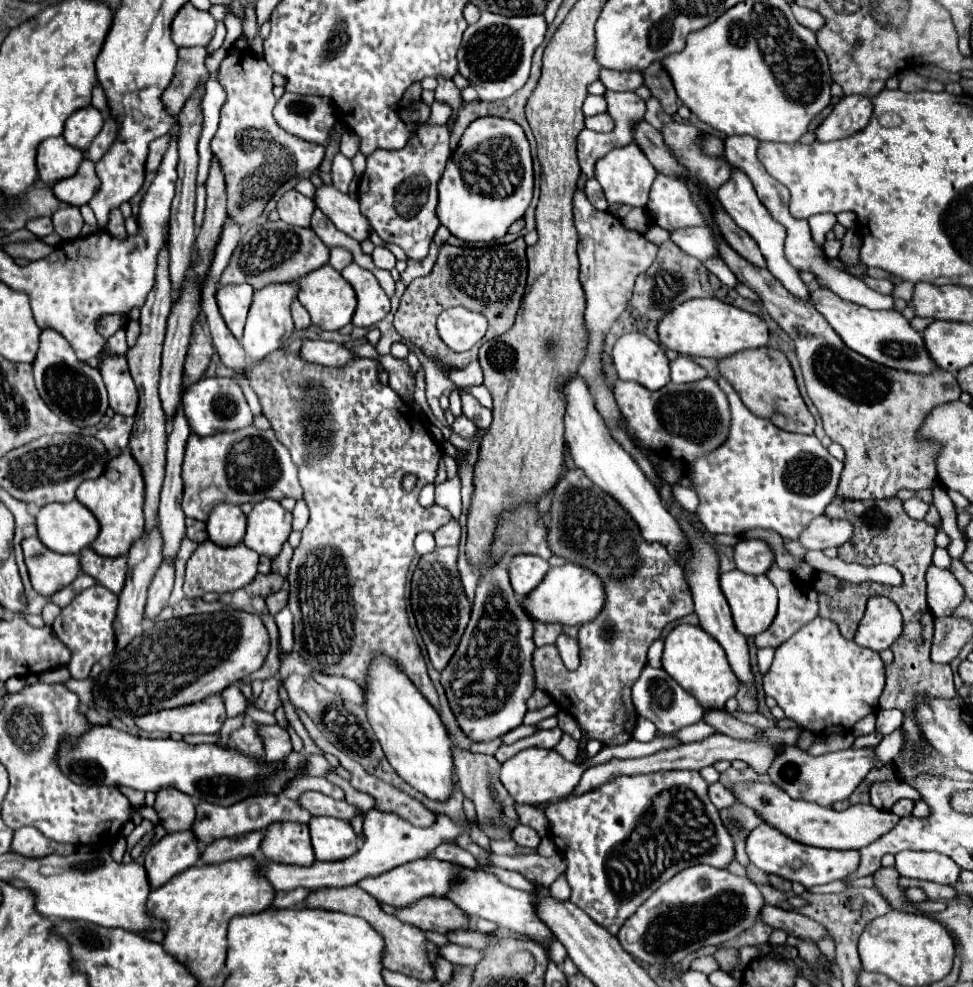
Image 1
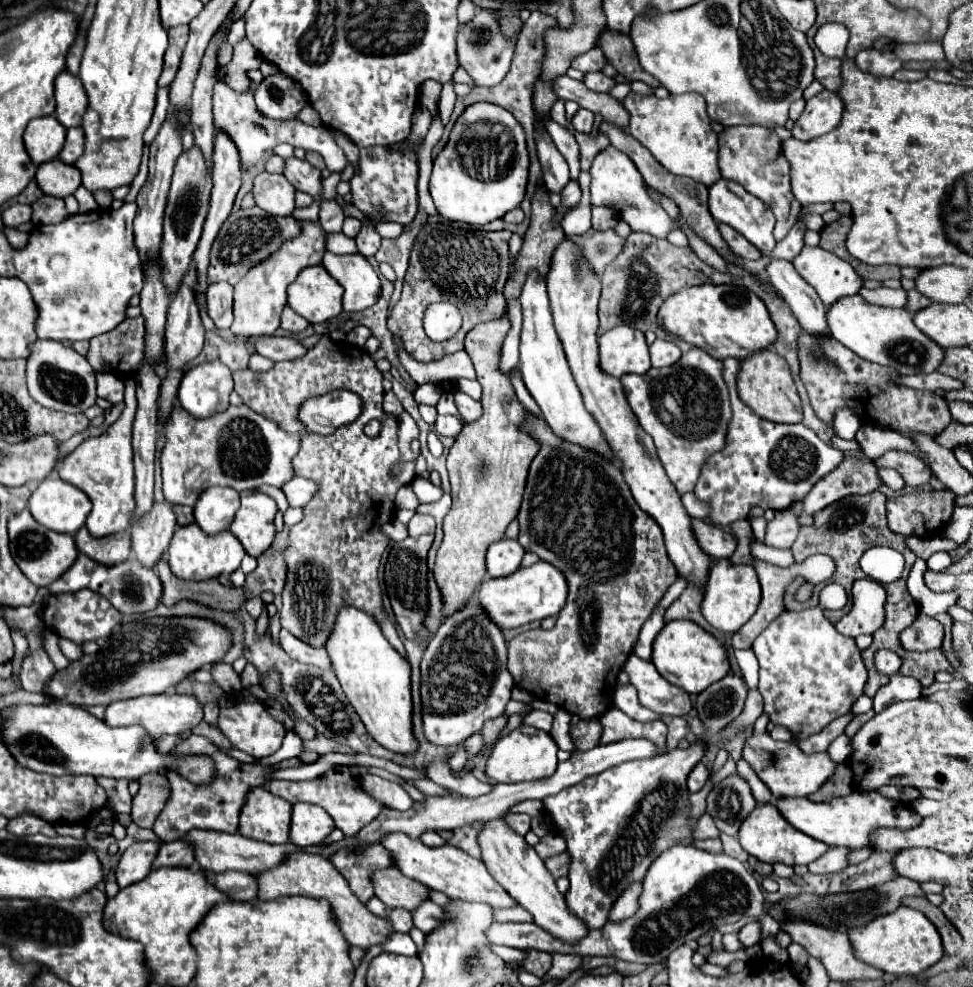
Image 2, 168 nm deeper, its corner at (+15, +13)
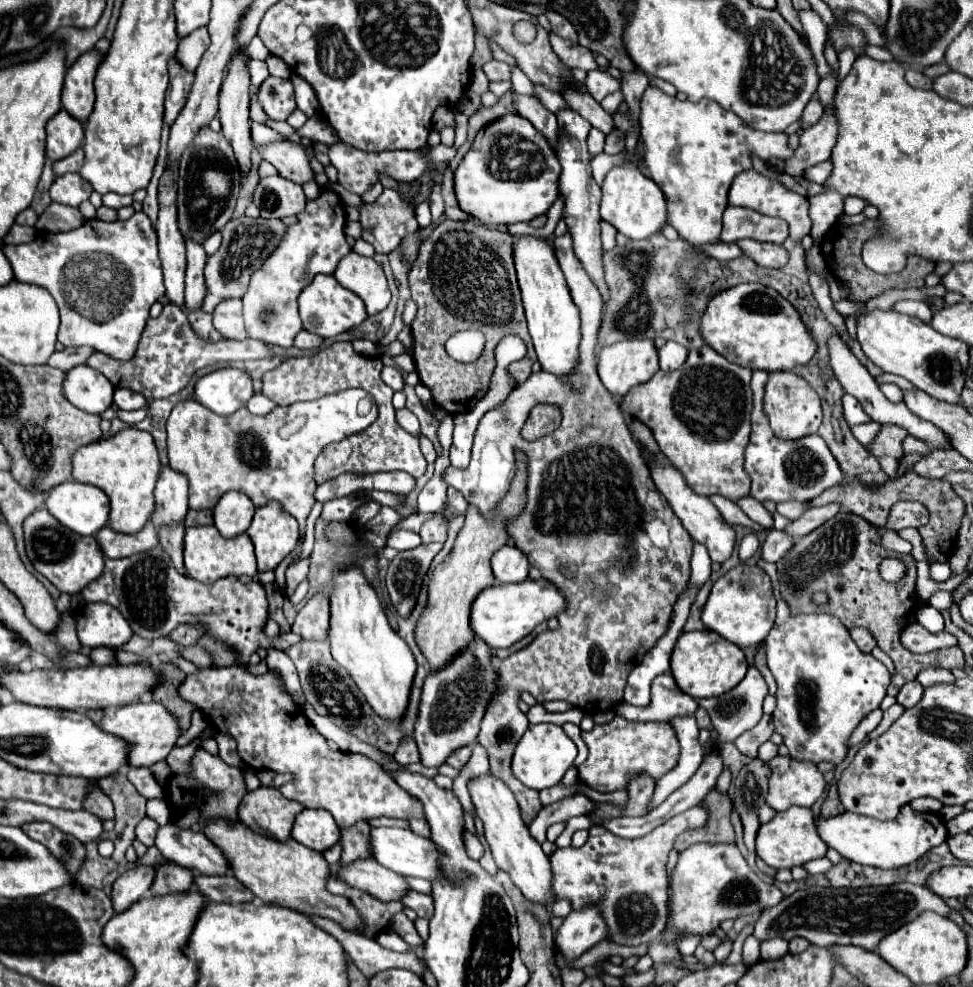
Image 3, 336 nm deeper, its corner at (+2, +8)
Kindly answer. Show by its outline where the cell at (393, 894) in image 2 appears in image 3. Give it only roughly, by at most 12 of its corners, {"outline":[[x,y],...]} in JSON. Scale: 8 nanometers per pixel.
{"outline":[[374,858],[332,868],[332,876],[382,902],[408,890]]}

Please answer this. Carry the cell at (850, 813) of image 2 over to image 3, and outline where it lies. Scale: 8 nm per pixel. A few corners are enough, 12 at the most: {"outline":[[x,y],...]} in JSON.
{"outline":[[844,812],[816,822],[844,858],[902,868],[940,846],[940,816]]}

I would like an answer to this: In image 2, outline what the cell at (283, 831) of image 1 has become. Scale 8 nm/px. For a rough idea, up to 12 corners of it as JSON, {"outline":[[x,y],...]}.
{"outline":[[255,787],[239,833],[287,843],[291,805]]}

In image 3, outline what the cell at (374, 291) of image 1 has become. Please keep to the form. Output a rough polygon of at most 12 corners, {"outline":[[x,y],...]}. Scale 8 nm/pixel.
{"outline":[[350,252],[334,278],[362,298],[368,316],[390,302],[384,270]]}

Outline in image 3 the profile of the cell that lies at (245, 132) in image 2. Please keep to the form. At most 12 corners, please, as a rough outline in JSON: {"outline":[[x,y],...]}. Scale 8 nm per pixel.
{"outline":[[330,146],[342,186],[358,196],[382,174],[408,184],[432,164],[428,148],[362,152]]}

